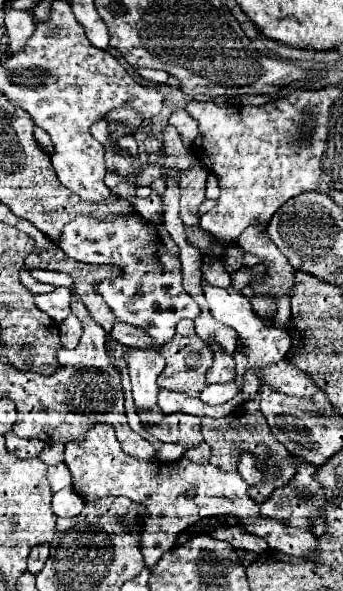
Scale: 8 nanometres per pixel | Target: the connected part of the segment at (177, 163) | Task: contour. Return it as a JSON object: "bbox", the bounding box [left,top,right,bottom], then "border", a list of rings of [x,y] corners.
{"bbox":[149,125,197,171],"border":[[[167,125],[163,129],[163,135],[165,135],[163,149],[149,155],[149,163],[165,163],[167,167],[173,167],[173,169],[179,169],[179,171],[195,165],[197,157],[185,147],[183,141],[181,141],[181,135],[177,135],[175,127]]]}

